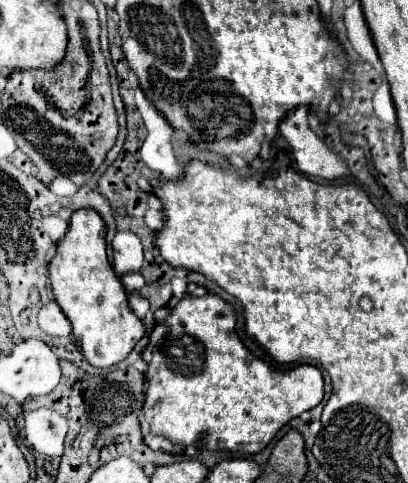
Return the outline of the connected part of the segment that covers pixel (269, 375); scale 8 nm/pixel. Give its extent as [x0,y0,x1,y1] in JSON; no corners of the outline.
[144,296,324,454]

